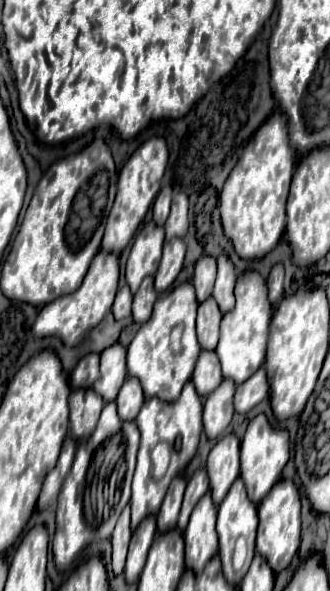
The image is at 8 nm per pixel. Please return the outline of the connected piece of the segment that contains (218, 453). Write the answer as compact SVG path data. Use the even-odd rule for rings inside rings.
M235 434L223 436L211 448L207 458L207 474L211 480L213 500L219 504L239 476L239 438Z

